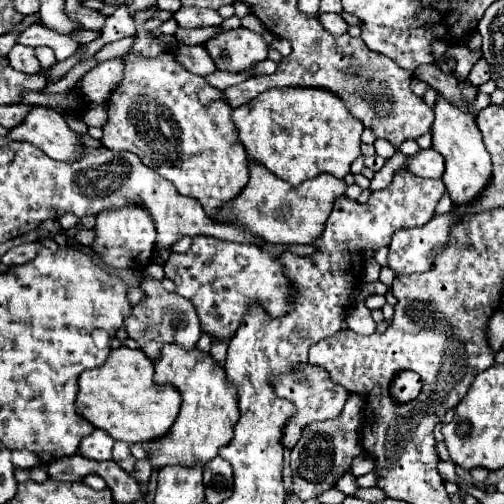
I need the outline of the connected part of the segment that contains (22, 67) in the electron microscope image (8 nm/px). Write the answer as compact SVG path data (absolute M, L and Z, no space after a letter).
M21 44L13 46L11 52L7 54L7 58L9 58L9 64L11 64L15 70L19 70L19 72L37 74L37 72L41 70L39 60L35 58L33 48L29 48L29 46L21 46Z

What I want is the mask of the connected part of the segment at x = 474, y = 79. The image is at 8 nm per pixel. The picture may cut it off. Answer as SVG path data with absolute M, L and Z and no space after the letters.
M479 58L477 64L471 68L471 74L469 74L467 80L469 80L473 86L481 86L481 84L485 84L485 82L489 80L489 66L485 64L483 58Z

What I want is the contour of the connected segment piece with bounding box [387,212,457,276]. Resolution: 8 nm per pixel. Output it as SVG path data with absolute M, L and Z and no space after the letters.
M449 212L431 218L421 228L405 228L395 232L387 256L387 266L395 272L395 276L427 272L433 266L433 256L437 256L437 250L441 252L447 244L449 228L455 216L457 214Z

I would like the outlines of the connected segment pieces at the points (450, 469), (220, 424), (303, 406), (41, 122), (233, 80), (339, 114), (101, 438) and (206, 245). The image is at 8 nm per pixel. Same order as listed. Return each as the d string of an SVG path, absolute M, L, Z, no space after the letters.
M439 460L439 462L441 462L441 464L437 464L437 468L439 468L441 478L443 478L443 480L453 480L453 482L457 482L457 476L455 476L455 464L449 462L449 460Z
M169 344L161 352L161 360L155 362L155 380L157 384L169 384L179 390L181 410L165 436L145 444L153 470L165 466L205 466L217 456L219 448L231 442L233 426L239 420L237 398L233 396L233 384L225 380L225 370L213 362L211 354L203 354L197 348L185 352L177 344Z
M303 364L303 366L295 368L291 374L273 374L269 380L271 380L271 386L273 386L275 394L279 398L285 398L285 400L293 402L295 408L297 408L297 412L289 420L289 424L283 426L281 446L287 448L287 450L291 450L297 444L297 440L301 438L301 430L305 426L313 424L313 422L319 422L319 420L331 420L331 418L339 416L343 406L345 406L345 402L347 402L347 398L349 398L349 392L343 386L335 384L329 378L325 368L313 366L313 364Z
M41 106L29 112L25 124L9 130L7 140L29 142L41 148L49 158L61 162L75 162L85 150L81 134L73 132L61 114Z
M217 70L213 74L209 74L209 76L205 76L207 84L211 84L217 90L225 90L225 88L229 88L233 84L239 84L239 82L247 80L247 78L249 76L237 76L237 74L231 74L231 72L217 72Z
M275 88L269 92L263 92L255 100L251 100L247 106L241 106L231 112L237 140L245 146L247 156L257 162L265 164L267 170L271 170L281 180L299 186L301 182L315 178L319 174L331 174L335 178L345 178L349 174L351 162L361 156L361 134L363 126L359 120L353 120L351 112L345 108L341 100L335 96L329 96L327 90L319 88Z
M95 430L91 436L87 436L81 442L79 454L89 460L109 460L111 448L113 448L113 438L105 436L105 432L101 432L101 430Z
M195 236L185 254L175 254L165 262L165 276L175 282L175 294L191 300L197 310L201 332L213 340L229 340L241 326L249 306L257 304L271 318L285 316L293 306L293 288L285 278L283 262L259 246L223 242L213 236Z

